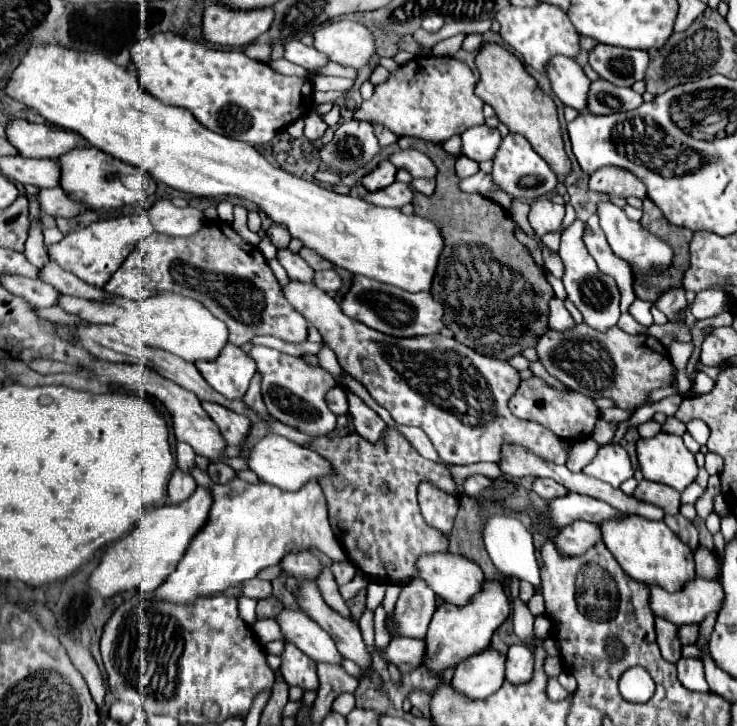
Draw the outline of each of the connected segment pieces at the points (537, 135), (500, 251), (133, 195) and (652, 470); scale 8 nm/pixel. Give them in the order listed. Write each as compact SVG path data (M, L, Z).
M484 44L476 58L476 66L480 70L476 94L494 108L498 120L506 124L510 132L522 134L532 144L532 148L548 162L558 180L564 180L570 172L570 160L564 152L554 100L538 88L538 82L526 72L524 64L498 44Z
M398 138L398 146L400 146L400 148L414 148L414 150L420 150L420 152L428 154L430 160L432 160L432 162L436 164L436 168L438 168L434 194L432 194L432 196L424 196L424 194L420 194L420 192L416 192L416 190L412 188L412 192L414 192L412 206L414 206L414 214L424 216L424 218L430 218L430 220L434 220L434 222L440 226L442 236L444 236L444 242L446 242L446 244L444 244L444 252L442 252L442 256L440 256L440 264L438 264L436 276L434 276L434 284L432 284L432 294L436 296L436 300L440 300L440 304L444 304L444 324L446 324L446 328L452 330L452 332L454 332L454 338L460 340L462 344L470 346L472 350L476 350L476 352L480 352L480 354L484 354L484 356L492 356L492 358L498 358L498 360L508 360L508 358L520 354L524 348L536 346L538 336L542 336L542 334L548 330L546 310L548 310L548 300L554 296L554 292L552 292L550 284L546 282L544 272L534 264L534 260L532 260L532 256L528 254L528 250L516 240L516 236L514 236L516 222L506 214L506 210L504 210L502 206L498 206L496 202L484 198L482 194L464 194L464 192L460 192L460 190L458 190L458 182L460 182L460 180L458 180L458 176L454 174L454 162L456 162L456 158L454 158L454 156L448 156L438 144L424 142L424 140L418 140L418 138Z
M92 146L74 148L62 154L58 166L60 188L70 200L82 204L88 210L110 210L130 206L134 202L142 202L144 198L156 192L156 182L152 180L152 176L148 176L148 172L140 172L140 168L136 168L134 164L124 164L122 160L116 160Z
M660 432L650 440L638 440L638 462L646 480L666 484L678 492L684 492L698 474L694 454L674 434Z

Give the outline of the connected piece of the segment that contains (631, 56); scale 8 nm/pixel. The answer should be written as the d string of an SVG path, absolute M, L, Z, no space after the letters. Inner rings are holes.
M598 44L590 52L588 62L592 70L600 74L600 78L616 86L632 86L634 82L644 78L648 66L648 52Z

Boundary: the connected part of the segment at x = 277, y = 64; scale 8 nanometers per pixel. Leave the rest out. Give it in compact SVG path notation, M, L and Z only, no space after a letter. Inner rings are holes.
M280 58L280 60L274 60L274 62L272 62L272 68L274 68L276 72L280 72L280 74L290 74L290 76L312 78L308 70L304 70L304 68L300 68L300 66L296 66L296 64L292 64L292 62L284 60L284 58Z

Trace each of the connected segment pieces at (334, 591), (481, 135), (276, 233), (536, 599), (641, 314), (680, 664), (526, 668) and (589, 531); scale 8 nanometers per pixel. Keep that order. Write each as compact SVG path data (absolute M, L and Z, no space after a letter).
M324 568L322 574L318 576L318 588L320 588L320 594L322 594L324 602L326 602L330 608L334 608L334 612L342 614L344 618L352 618L352 616L350 616L350 610L348 610L348 606L346 606L346 602L342 600L340 592L338 592L338 586L336 586L336 582L334 582L334 578L332 578L330 568Z
M486 124L468 128L462 134L462 154L476 162L492 160L496 148L500 146L500 140L500 132L496 128L488 128Z
M272 222L272 226L268 228L266 234L270 236L270 240L272 240L272 244L274 244L276 248L286 248L288 242L290 242L290 232L288 232L288 228L286 228L286 226L280 226L280 224L276 224L276 222Z
M536 590L534 592L534 596L528 600L528 610L534 614L534 616L542 616L544 614L544 598L542 598L542 594Z
M636 299L628 310L638 323L646 327L649 327L653 324L653 317L650 312L650 309L653 304L648 303L650 302L642 301L641 299Z
M680 658L676 662L678 670L678 680L684 688L694 690L694 692L708 692L708 684L704 678L704 666L696 658Z
M514 644L506 654L506 680L512 684L526 684L532 680L534 656L524 644Z
M582 520L568 524L554 538L554 546L562 558L580 556L598 542L600 542L600 530L596 528L596 524L588 524Z

